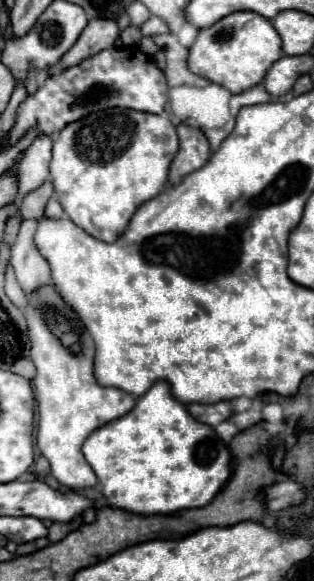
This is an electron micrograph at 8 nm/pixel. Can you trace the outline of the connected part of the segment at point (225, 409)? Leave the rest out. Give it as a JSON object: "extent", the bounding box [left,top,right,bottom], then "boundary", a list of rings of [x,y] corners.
{"extent":[189,402,231,426],"boundary":[[[217,402],[217,404],[189,404],[189,414],[197,418],[199,422],[205,422],[209,426],[217,426],[219,422],[227,420],[231,416],[231,402]]]}

